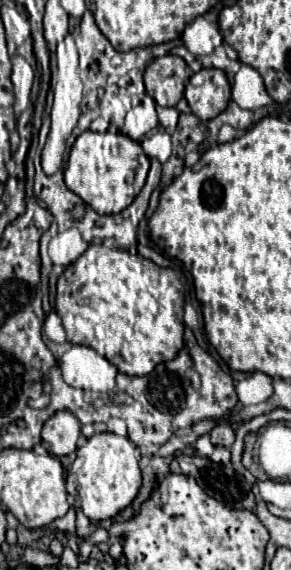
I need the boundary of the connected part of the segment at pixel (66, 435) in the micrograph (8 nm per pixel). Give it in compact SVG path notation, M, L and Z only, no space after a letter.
M58 411L44 423L42 429L44 449L56 457L74 453L78 447L78 437L80 437L80 421L68 411Z

